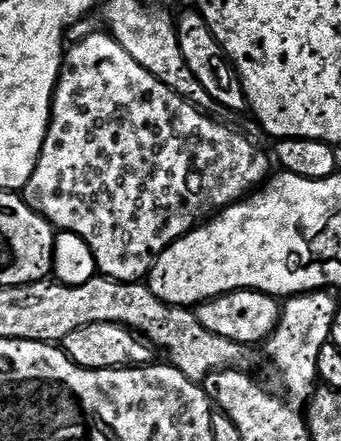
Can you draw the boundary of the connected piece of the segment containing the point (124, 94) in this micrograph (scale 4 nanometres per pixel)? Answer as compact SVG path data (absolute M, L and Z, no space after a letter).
M107 34L88 36L76 45L69 47L64 53L64 65L60 71L60 81L56 83L56 93L52 99L52 117L48 123L46 142L42 146L42 154L36 163L34 174L30 174L30 182L22 189L25 202L38 214L42 214L52 224L53 228L64 234L82 238L90 246L94 254L97 273L110 280L120 280L123 284L135 284L143 281L152 271L154 262L178 238L191 232L205 218L211 218L223 208L230 207L237 200L244 199L253 190L261 187L269 179L268 160L256 153L251 139L243 131L235 127L213 120L206 112L199 112L190 102L183 100L170 86L162 86L154 74L150 74L118 42Z

